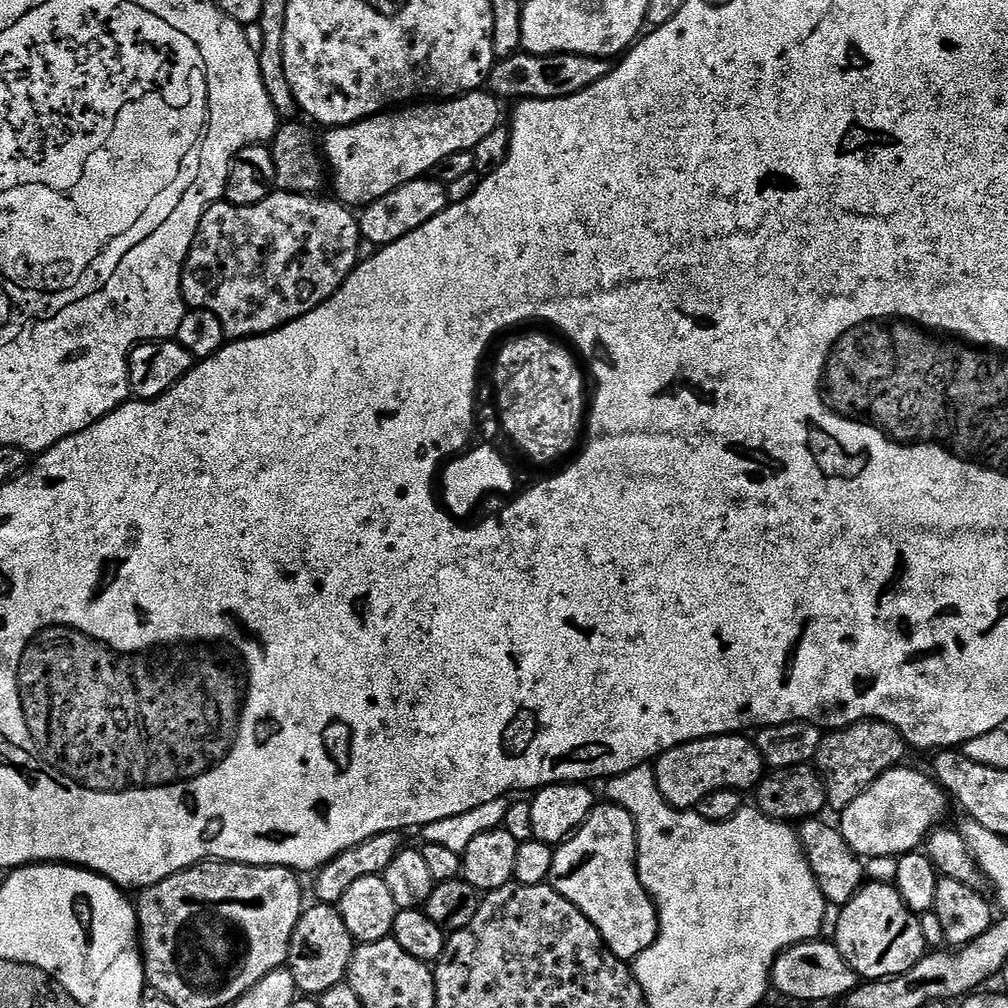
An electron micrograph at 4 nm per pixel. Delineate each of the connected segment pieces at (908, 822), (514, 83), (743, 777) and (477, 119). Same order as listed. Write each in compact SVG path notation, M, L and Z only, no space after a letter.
M897 766L882 774L874 783L868 787L850 806L846 806L844 811L839 813L838 827L841 834L846 838L846 842L856 851L861 858L875 858L877 856L895 856L901 854L912 854L916 848L925 843L934 828L941 823L940 820L948 812L950 797L941 785L927 771L915 772L912 768Z
M519 51L516 55L497 60L492 66L490 88L501 101L519 102L521 100L553 100L559 96L573 96L579 92L587 92L590 86L594 86L602 78L612 74L614 64L611 59L598 56L579 56L573 52L562 52L550 56L536 56L533 52Z
M744 734L692 740L689 744L663 752L655 761L654 767L658 790L672 807L681 810L695 809L698 801L706 794L714 794L714 790L755 789L766 775L766 765L756 748L755 739Z
M477 90L439 102L416 102L411 106L385 110L378 116L359 120L357 124L331 129L328 137L323 137L322 151L330 169L330 184L336 187L335 199L353 210L363 210L378 202L378 198L386 198L386 194L398 190L398 186L427 177L444 158L459 152L471 152L486 134L490 134L490 130L501 127L500 107L501 101L491 91Z

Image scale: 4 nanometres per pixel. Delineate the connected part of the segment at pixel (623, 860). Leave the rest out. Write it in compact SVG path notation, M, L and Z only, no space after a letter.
M597 803L579 830L555 849L547 883L590 918L606 946L622 961L635 961L658 938L656 903L642 886L636 869L634 818L617 804Z

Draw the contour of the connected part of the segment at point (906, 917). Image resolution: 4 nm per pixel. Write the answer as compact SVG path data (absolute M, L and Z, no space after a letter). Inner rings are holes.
M865 883L859 894L849 904L843 905L839 912L834 943L845 962L856 971L857 977L864 980L881 980L887 976L906 974L906 970L910 970L926 955L920 916L910 911L900 897L899 890L892 884Z

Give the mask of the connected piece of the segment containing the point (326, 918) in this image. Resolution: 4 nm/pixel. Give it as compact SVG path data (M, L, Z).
M319 902L313 905L313 908L312 905L305 907L298 918L298 926L294 926L286 965L290 974L294 974L297 993L308 998L318 998L326 990L345 983L357 946L350 930L346 930L346 922L342 922L339 907Z

